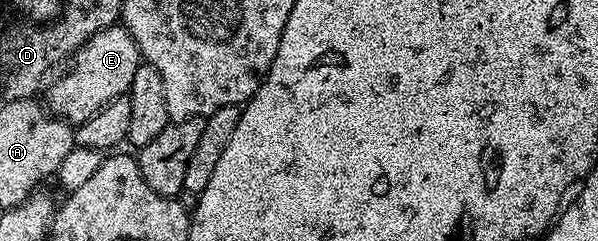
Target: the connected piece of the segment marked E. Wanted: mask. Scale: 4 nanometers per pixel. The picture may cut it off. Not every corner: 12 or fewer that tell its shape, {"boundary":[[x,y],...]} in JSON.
{"boundary":[[97,32],[46,87],[52,114],[78,124],[124,97],[137,40]]}

